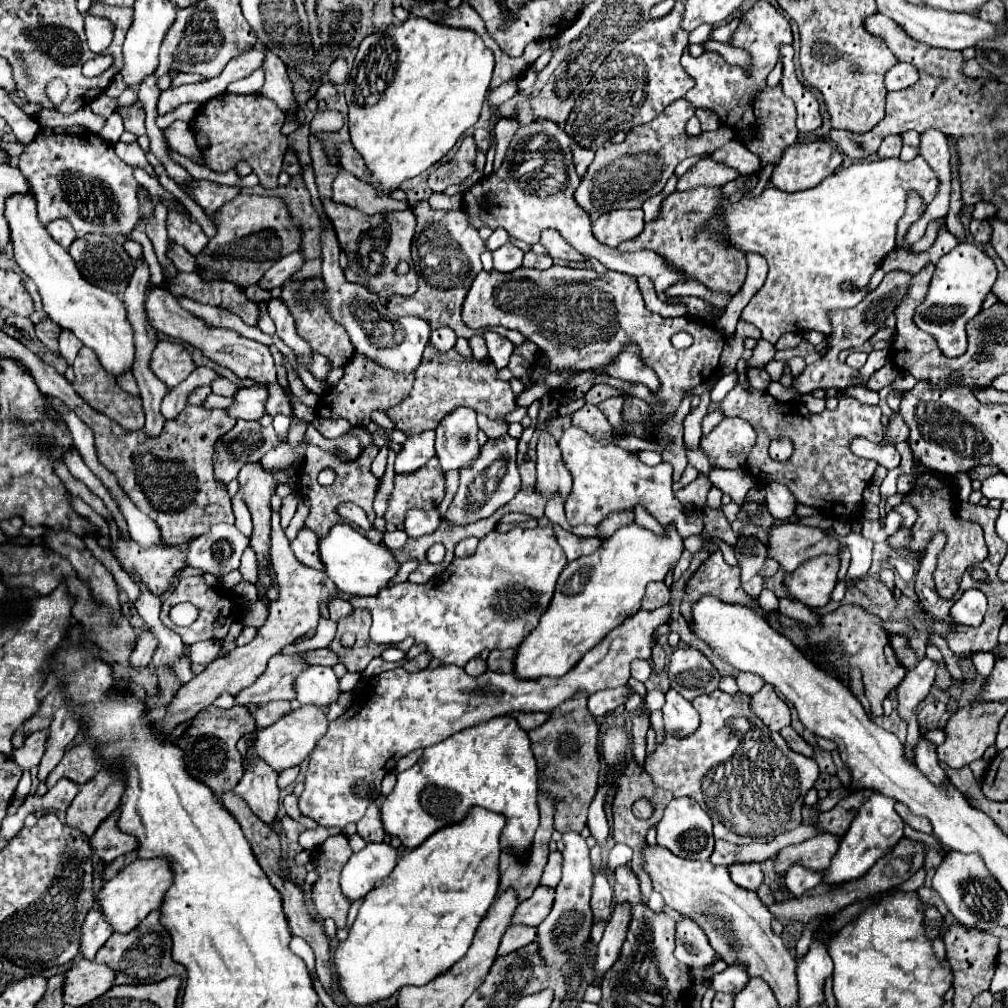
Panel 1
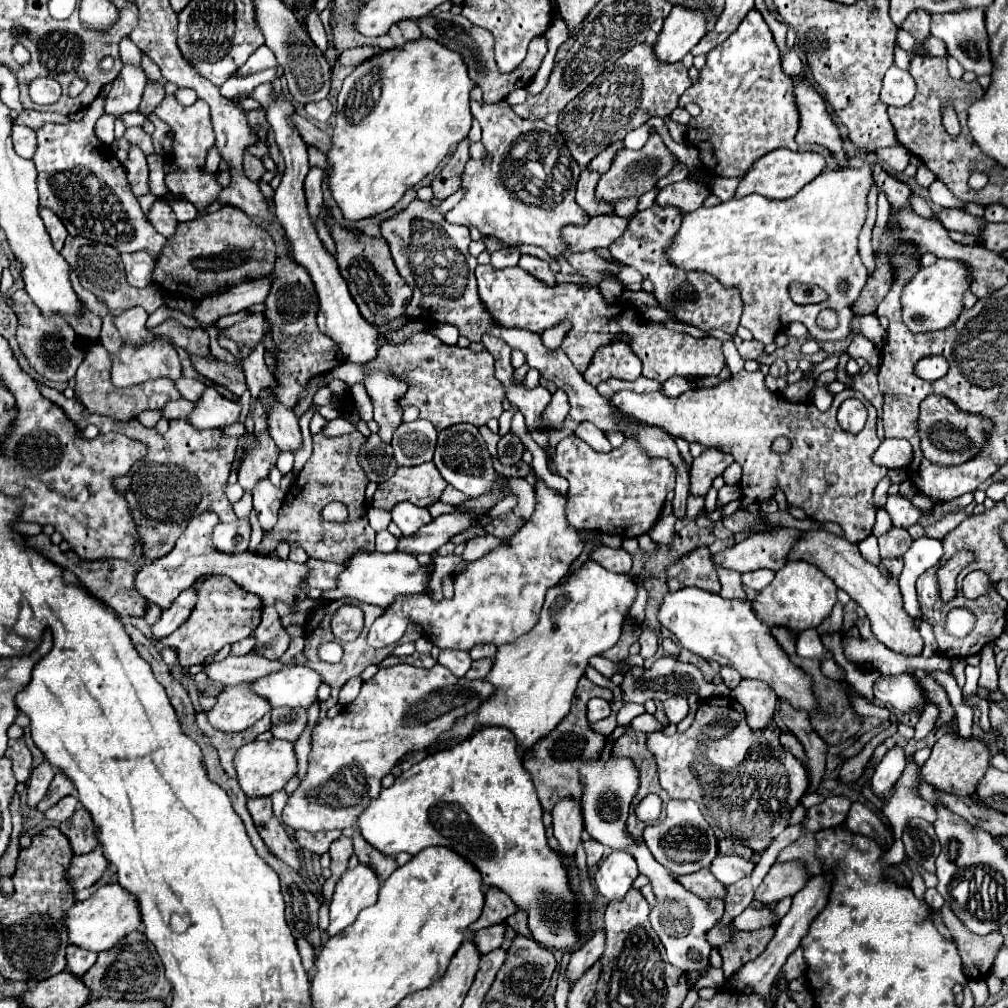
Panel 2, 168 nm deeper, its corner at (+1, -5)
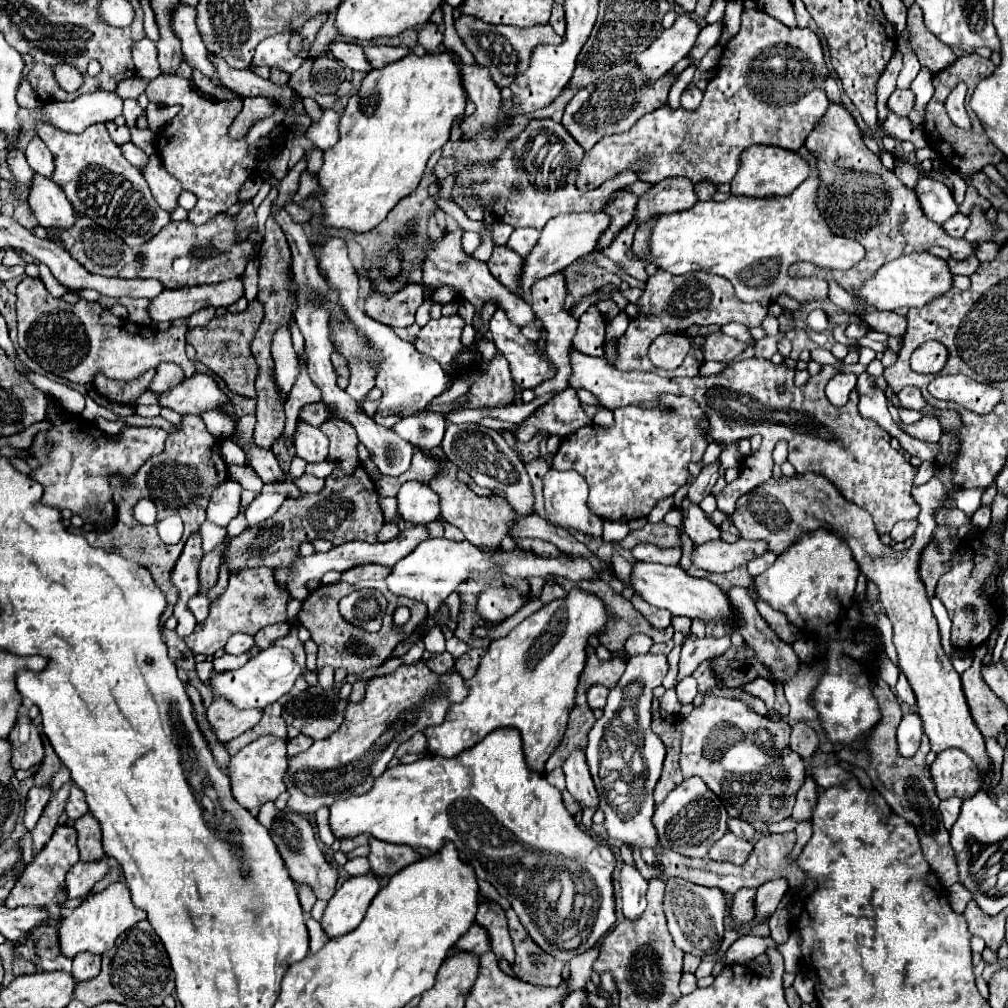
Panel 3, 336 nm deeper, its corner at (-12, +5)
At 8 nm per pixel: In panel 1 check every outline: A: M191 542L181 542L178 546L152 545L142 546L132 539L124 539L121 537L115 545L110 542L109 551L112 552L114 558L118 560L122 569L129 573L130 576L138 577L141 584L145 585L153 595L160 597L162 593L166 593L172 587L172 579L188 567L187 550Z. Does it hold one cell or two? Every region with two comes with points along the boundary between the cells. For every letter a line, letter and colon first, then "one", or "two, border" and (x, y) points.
A: one

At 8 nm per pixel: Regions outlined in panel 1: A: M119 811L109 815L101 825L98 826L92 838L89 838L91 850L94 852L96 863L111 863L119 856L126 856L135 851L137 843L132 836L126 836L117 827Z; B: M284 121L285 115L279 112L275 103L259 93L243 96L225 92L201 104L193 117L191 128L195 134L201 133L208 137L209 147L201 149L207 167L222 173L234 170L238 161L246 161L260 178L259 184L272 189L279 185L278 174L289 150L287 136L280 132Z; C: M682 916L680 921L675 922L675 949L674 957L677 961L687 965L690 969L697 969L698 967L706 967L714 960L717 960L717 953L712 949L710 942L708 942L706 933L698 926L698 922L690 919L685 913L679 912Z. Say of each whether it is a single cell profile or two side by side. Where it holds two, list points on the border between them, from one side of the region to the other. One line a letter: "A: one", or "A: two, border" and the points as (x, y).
A: one
B: one
C: one

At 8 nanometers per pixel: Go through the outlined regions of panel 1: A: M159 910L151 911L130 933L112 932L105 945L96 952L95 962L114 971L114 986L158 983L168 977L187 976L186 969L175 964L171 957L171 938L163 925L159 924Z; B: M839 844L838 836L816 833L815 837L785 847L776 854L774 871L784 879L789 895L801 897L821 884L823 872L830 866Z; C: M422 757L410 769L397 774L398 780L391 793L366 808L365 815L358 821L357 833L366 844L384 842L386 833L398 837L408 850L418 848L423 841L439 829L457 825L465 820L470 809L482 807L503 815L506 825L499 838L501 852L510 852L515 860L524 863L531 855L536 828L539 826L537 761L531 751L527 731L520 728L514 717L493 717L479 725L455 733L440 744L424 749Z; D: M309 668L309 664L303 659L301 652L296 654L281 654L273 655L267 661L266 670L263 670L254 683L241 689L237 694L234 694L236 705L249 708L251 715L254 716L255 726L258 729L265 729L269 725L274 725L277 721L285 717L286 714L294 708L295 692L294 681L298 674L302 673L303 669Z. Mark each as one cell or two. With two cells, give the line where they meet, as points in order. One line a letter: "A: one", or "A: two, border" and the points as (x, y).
A: one
B: two, border (822, 872), (809, 871), (804, 867), (795, 865), (783, 878)
C: two, border (379, 801), (378, 816), (382, 828), (386, 832)
D: two, border (293, 703), (290, 700), (281, 699), (276, 703), (264, 703), (249, 708)

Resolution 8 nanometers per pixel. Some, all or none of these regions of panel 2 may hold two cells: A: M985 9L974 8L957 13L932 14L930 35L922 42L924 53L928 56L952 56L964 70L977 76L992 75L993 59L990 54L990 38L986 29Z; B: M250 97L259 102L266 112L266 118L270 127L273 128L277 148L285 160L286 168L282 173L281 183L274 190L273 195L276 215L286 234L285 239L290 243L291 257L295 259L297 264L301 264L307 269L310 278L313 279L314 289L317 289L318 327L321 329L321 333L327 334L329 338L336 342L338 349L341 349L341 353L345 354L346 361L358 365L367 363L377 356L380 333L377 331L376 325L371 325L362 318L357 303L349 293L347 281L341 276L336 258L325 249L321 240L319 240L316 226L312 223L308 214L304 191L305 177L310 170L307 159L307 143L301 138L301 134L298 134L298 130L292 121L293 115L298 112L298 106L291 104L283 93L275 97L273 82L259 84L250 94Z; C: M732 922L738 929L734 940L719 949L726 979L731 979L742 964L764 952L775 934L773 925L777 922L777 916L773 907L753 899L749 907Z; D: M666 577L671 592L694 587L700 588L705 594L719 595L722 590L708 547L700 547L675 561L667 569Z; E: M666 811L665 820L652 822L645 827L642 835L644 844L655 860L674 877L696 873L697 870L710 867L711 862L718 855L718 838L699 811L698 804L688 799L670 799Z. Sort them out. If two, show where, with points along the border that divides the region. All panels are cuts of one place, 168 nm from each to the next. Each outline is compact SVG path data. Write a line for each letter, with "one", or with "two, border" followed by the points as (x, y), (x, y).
A: two, border (930, 35), (938, 37), (944, 43), (947, 53)
B: one
C: two, border (773, 927), (769, 925), (751, 931), (738, 931)
D: one
E: one

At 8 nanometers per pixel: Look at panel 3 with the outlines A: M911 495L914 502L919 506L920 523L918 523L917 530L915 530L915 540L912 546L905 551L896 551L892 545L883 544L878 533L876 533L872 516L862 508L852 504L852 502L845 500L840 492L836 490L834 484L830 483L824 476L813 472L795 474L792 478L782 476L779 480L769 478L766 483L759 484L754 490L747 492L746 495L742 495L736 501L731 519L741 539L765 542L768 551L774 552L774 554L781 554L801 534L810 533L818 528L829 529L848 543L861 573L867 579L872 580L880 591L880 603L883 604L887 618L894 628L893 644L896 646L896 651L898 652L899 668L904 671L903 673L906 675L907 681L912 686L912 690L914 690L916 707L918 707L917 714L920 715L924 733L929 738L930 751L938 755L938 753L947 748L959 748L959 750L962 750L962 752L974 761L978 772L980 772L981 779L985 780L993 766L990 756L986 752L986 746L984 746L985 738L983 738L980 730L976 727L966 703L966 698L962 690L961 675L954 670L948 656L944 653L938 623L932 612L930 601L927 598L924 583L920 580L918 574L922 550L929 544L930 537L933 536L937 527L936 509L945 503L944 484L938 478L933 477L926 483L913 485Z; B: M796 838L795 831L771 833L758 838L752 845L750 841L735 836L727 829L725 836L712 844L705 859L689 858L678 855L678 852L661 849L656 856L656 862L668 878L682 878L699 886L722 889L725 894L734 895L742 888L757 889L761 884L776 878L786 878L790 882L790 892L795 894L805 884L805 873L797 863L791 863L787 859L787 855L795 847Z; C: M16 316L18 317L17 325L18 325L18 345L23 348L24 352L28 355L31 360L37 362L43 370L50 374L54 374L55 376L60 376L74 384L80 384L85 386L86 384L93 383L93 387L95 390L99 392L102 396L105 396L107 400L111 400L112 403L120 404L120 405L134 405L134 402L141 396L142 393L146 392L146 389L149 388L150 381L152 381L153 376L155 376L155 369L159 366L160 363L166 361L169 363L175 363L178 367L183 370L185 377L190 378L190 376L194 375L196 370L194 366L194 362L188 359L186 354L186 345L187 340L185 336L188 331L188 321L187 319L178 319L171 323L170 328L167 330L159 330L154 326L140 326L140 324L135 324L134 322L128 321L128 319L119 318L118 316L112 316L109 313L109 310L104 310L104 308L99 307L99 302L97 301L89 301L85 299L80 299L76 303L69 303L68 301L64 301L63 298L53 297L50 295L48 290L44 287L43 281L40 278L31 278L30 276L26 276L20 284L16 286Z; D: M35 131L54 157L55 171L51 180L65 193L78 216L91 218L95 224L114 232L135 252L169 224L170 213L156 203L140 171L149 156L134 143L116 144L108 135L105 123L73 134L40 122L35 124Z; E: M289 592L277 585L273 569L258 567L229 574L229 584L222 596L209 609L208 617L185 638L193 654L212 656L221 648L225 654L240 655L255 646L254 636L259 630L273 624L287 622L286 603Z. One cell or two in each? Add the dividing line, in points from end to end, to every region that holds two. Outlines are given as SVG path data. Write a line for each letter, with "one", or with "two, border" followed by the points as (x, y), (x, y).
A: one
B: two, border (753, 845), (745, 861), (741, 864), (706, 858)
C: two, border (154, 369), (149, 368), (138, 377), (128, 380), (111, 379), (99, 374), (93, 383)
D: two, border (120, 145), (119, 148), (123, 155), (139, 170)
E: two, border (252, 637), (245, 632), (234, 633), (225, 642), (223, 647)

